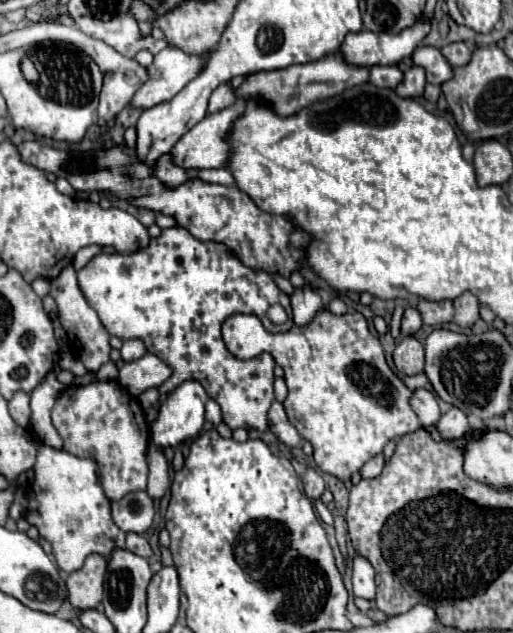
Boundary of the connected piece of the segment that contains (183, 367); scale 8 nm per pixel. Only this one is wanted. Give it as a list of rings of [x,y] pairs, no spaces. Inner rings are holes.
[[[168,228],[162,230],[160,238],[152,238],[150,244],[138,250],[132,256],[120,254],[98,254],[78,272],[78,286],[86,298],[86,302],[98,312],[102,324],[112,336],[122,340],[140,338],[144,340],[150,354],[156,354],[162,362],[172,368],[172,376],[158,388],[162,396],[176,390],[186,380],[196,380],[204,386],[208,396],[216,400],[222,408],[224,422],[236,428],[256,428],[260,432],[268,430],[268,408],[274,400],[274,358],[270,354],[260,354],[252,360],[240,360],[228,352],[220,328],[222,322],[232,314],[254,314],[260,318],[268,332],[286,332],[294,326],[290,298],[274,284],[268,272],[254,270],[238,260],[228,246],[220,242],[200,242],[188,234],[184,228]],[[272,304],[280,304],[288,312],[288,320],[284,324],[272,324],[266,316]]]

